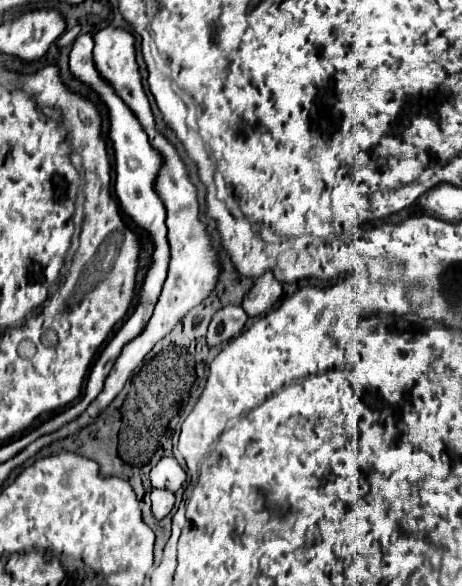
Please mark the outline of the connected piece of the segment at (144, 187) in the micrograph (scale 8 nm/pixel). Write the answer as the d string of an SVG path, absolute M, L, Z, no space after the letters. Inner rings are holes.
M81 34L73 42L73 48L69 52L69 72L75 80L85 82L97 94L97 98L103 102L103 106L107 108L107 118L109 118L107 140L115 154L115 196L119 200L121 210L131 218L131 222L141 230L143 236L147 234L147 240L151 242L151 250L145 260L145 274L139 284L137 298L135 298L137 302L129 310L129 314L127 314L129 318L125 318L125 324L119 328L119 330L123 330L123 334L127 334L125 338L129 338L131 334L141 330L143 324L147 322L147 316L151 316L153 306L159 297L159 286L163 286L163 280L167 276L165 208L163 208L163 202L159 200L159 196L155 196L155 190L151 188L155 172L159 172L161 156L159 156L159 152L155 152L155 148L151 148L147 134L143 132L143 128L139 128L139 122L135 120L135 116L131 116L129 108L123 104L123 100L119 100L119 96L115 96L115 92L111 92L111 88L107 88L107 84L103 84L103 80L99 80L99 74L95 72L95 66L91 64L91 52L93 52L91 36L93 34ZM137 316L141 316L141 318L137 318Z

